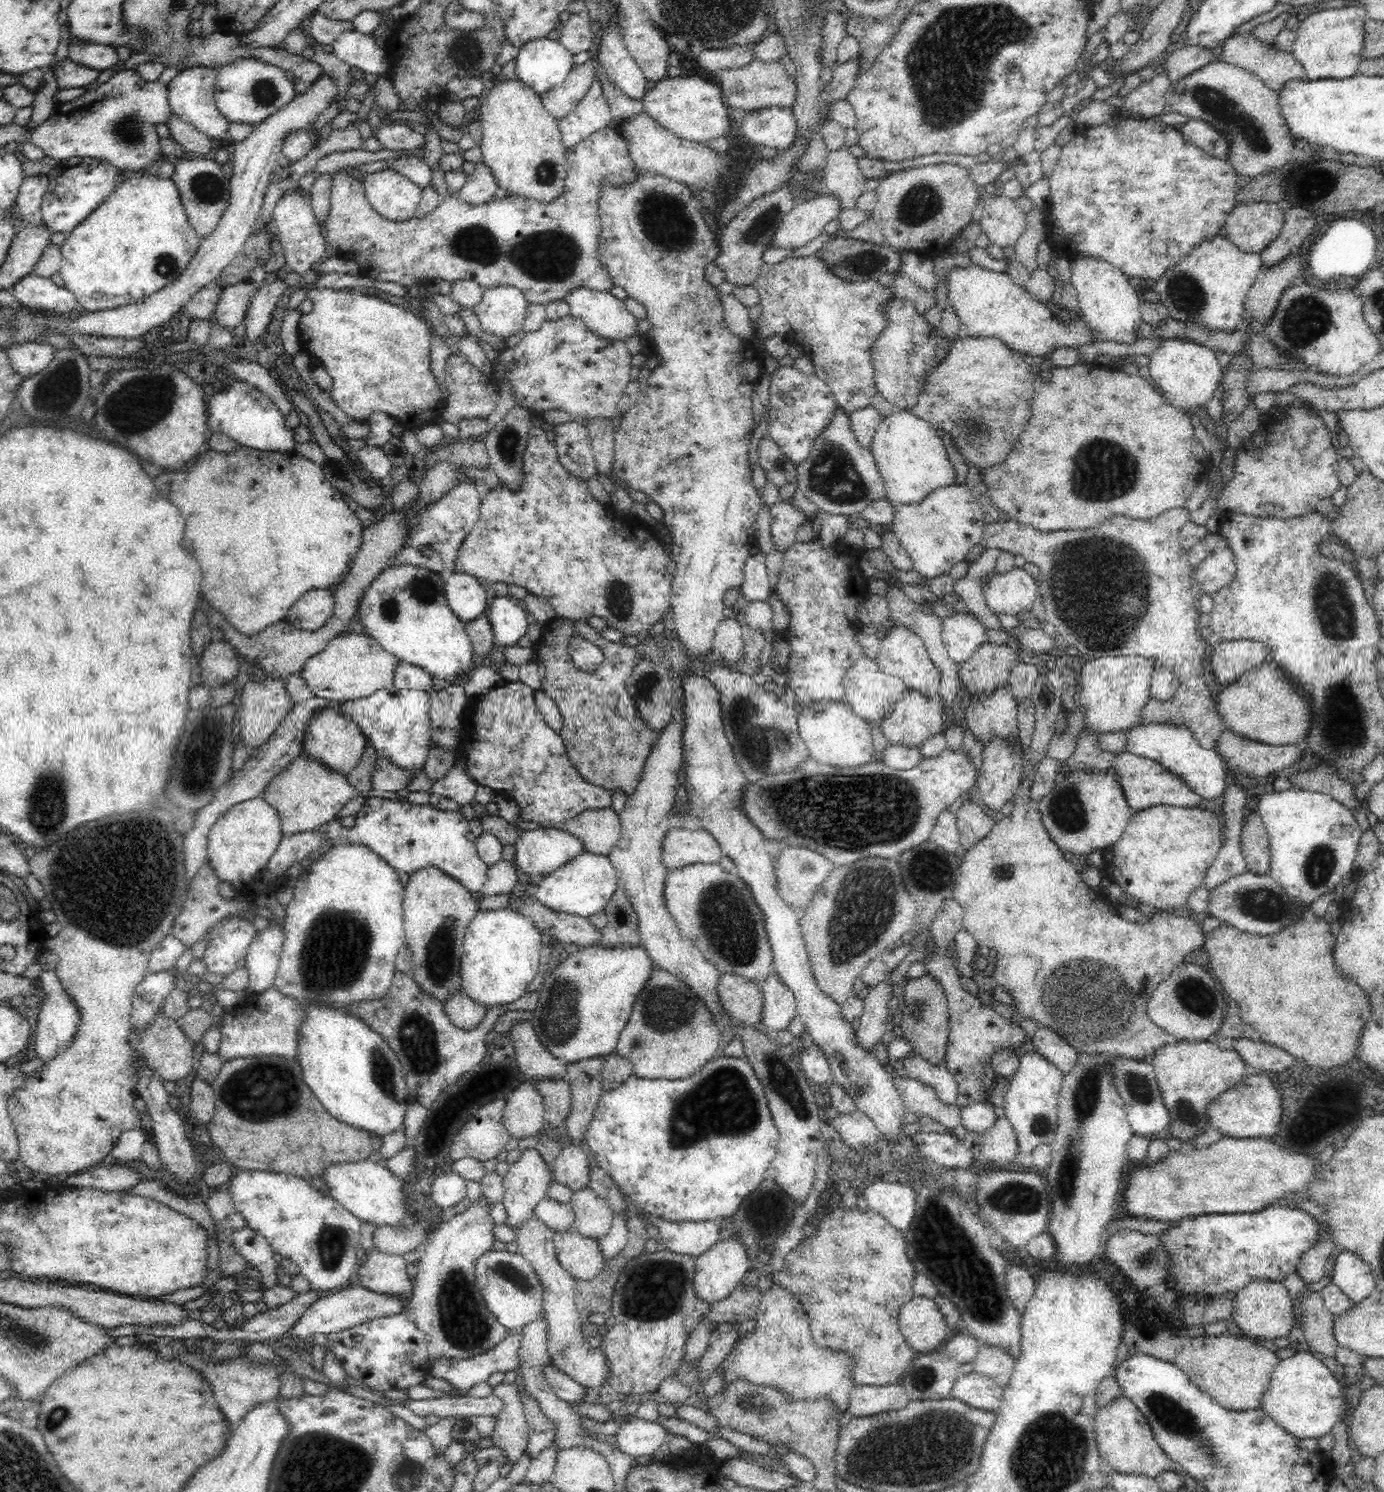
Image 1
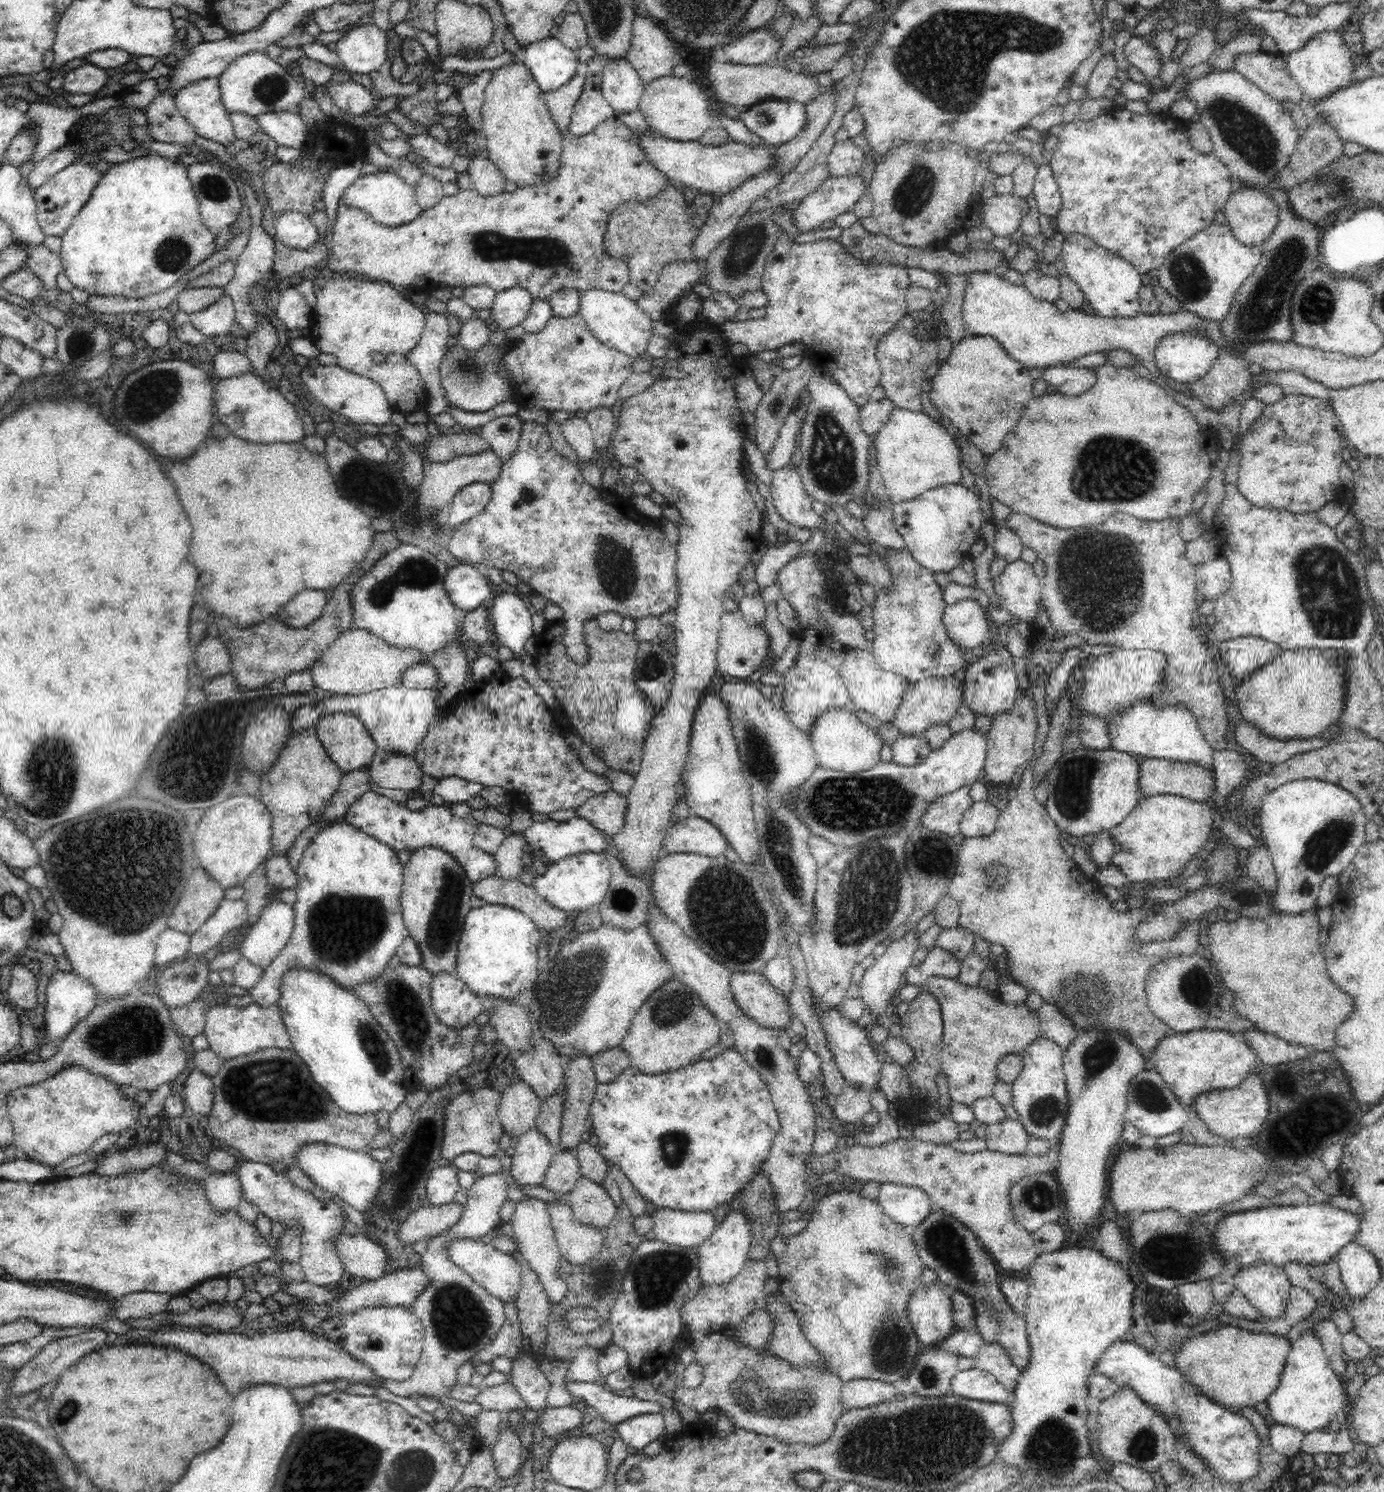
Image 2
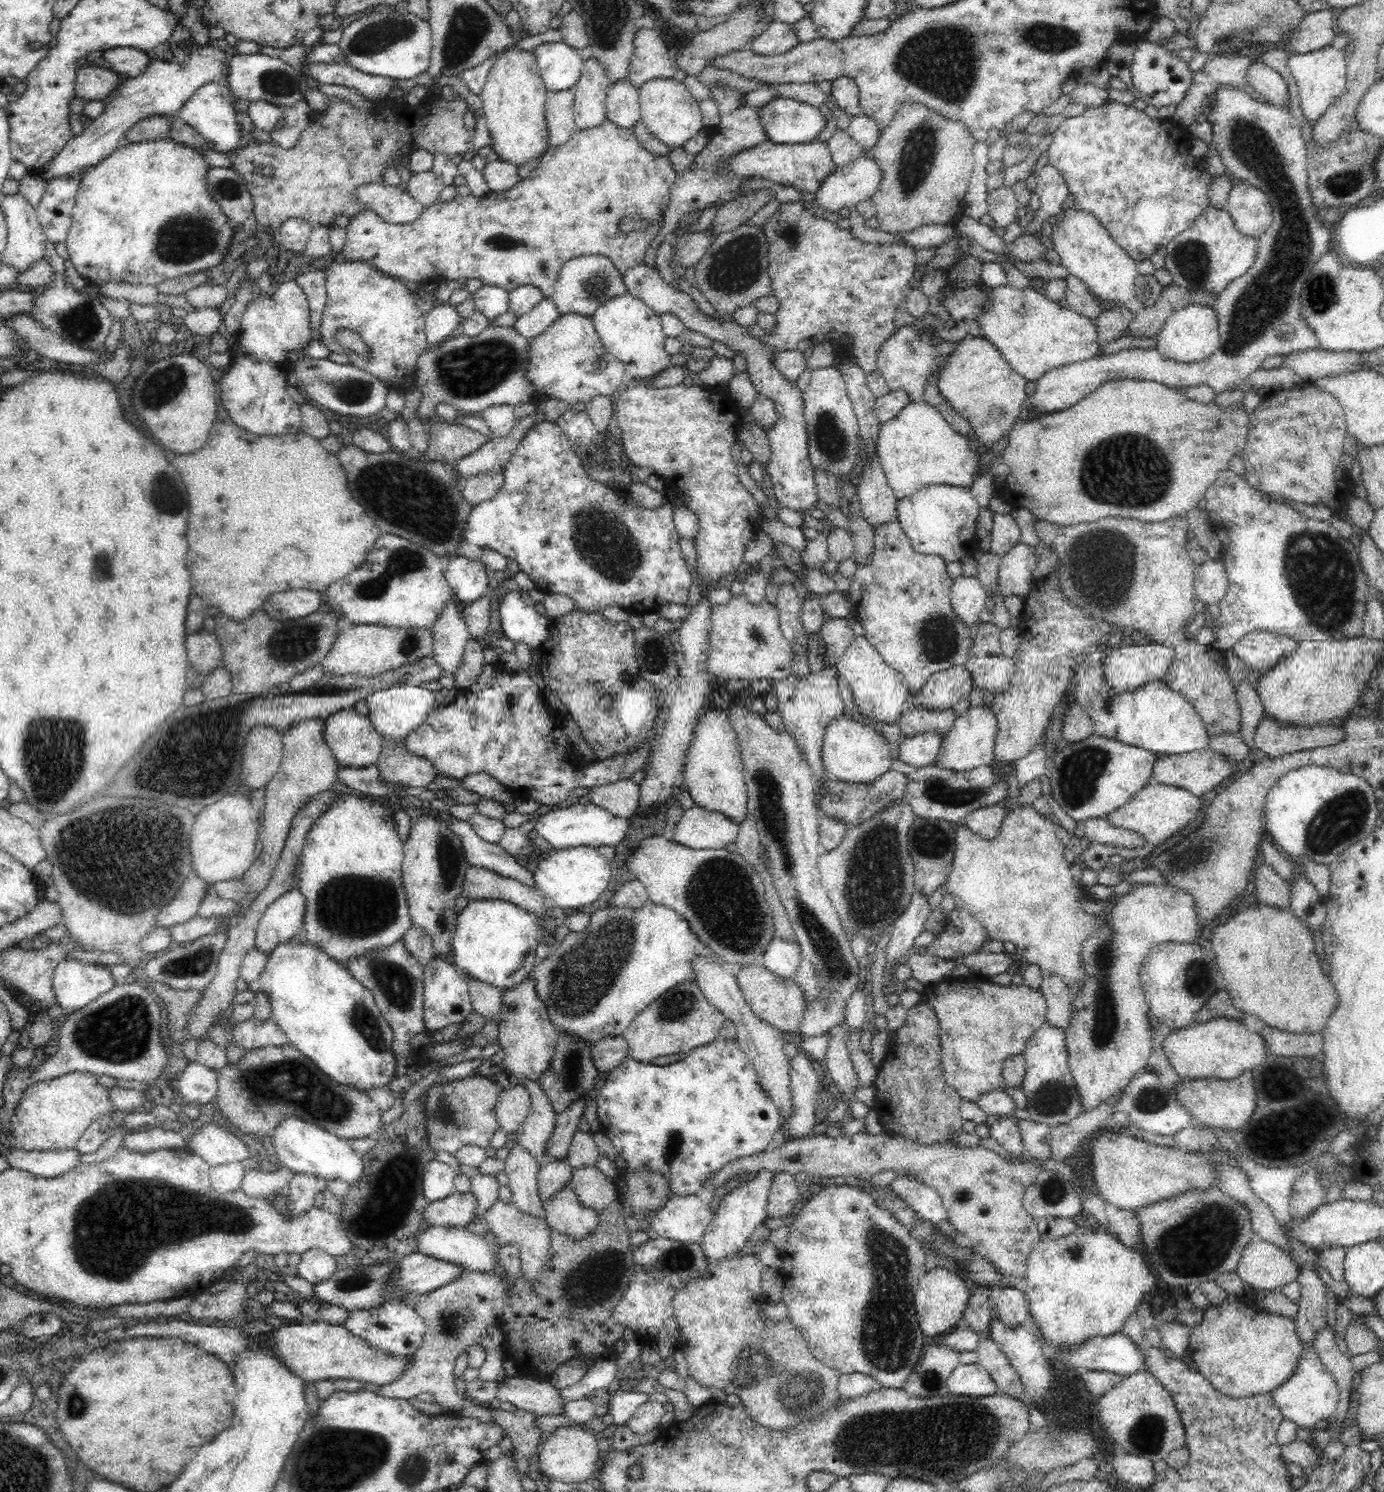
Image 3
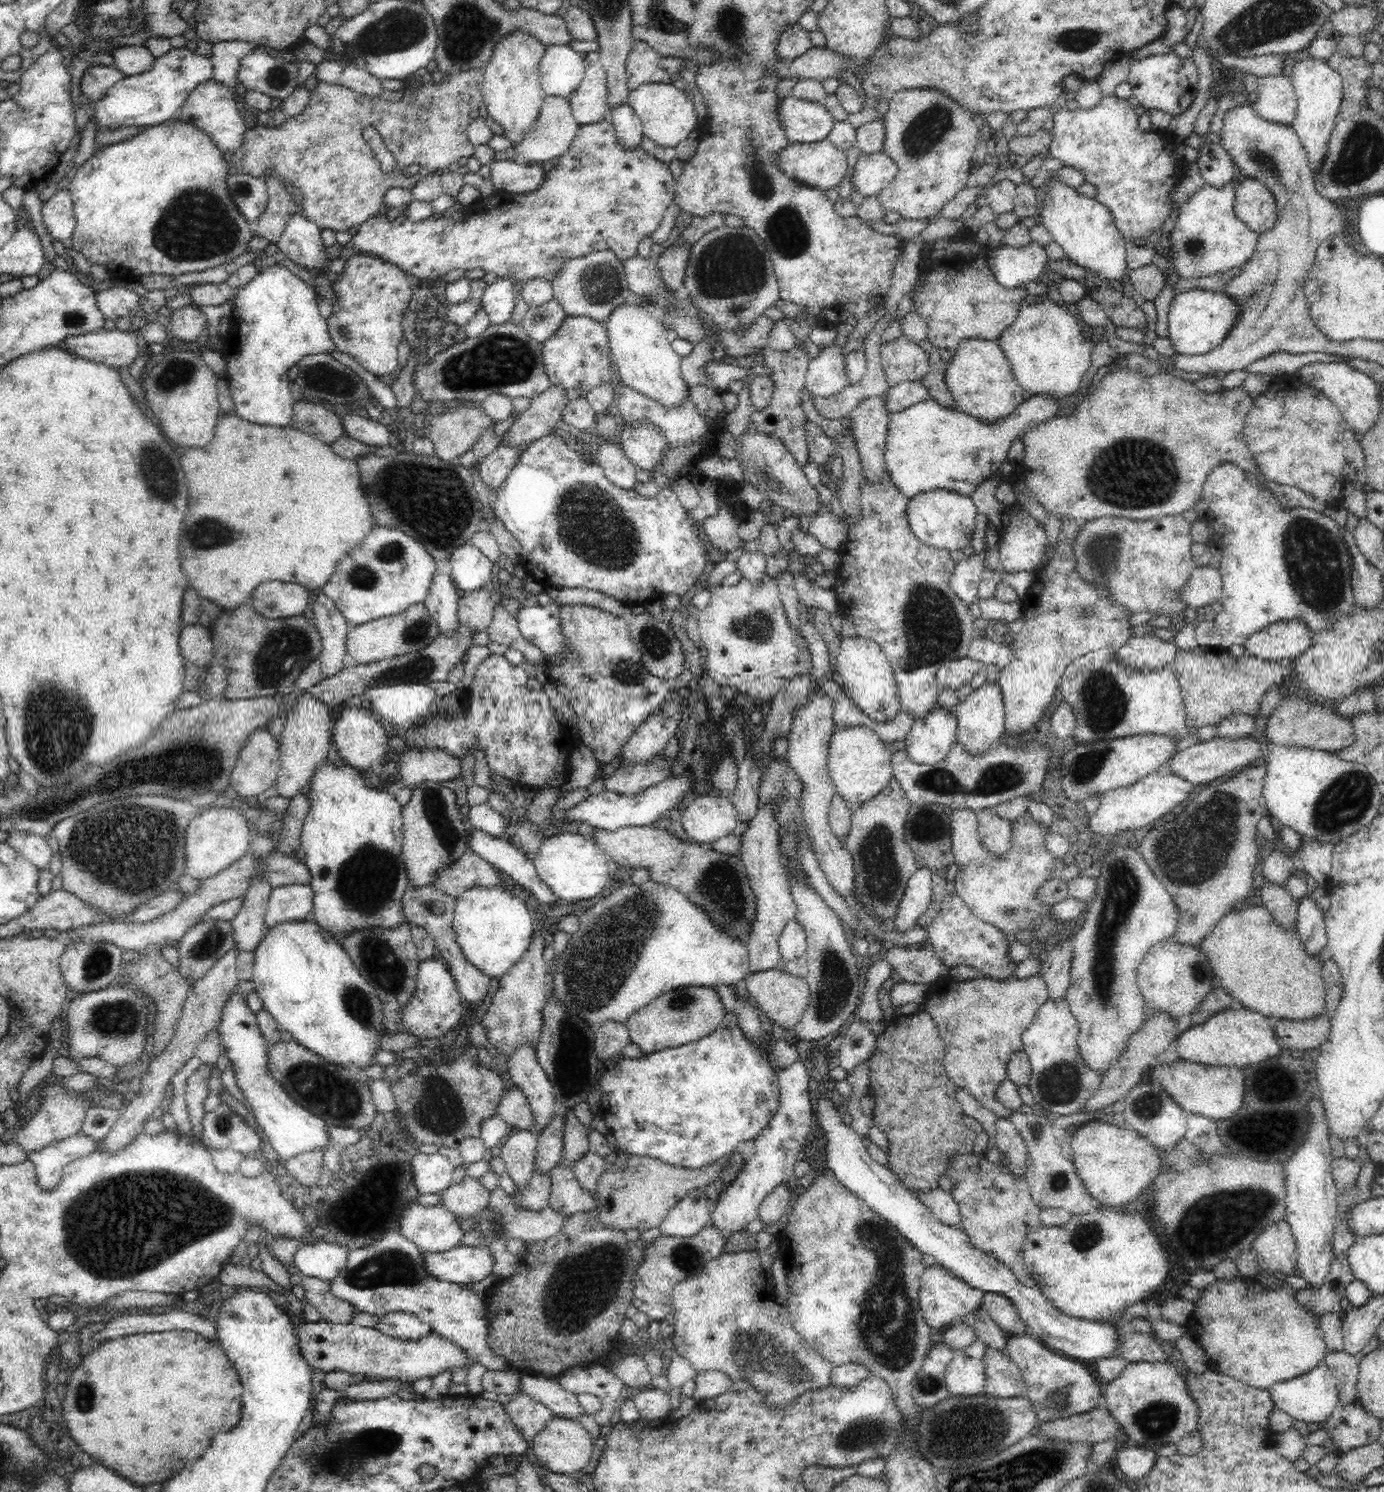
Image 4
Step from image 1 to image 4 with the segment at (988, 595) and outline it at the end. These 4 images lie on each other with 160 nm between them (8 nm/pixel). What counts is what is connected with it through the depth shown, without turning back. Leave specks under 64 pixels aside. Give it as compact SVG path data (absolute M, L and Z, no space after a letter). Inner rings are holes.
M1026 511L1011 513L1010 524L999 542L999 561L1007 574L1038 571L1045 556L1048 541L1044 527Z

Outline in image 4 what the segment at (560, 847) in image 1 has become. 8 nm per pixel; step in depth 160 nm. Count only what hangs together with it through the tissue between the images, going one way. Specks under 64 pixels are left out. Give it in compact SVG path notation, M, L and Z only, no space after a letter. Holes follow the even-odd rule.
M670 777L631 797L618 795L604 789L598 795L584 798L572 808L566 808L562 812L553 811L550 814L550 825L556 829L556 835L564 833L566 830L573 831L583 823L592 826L596 831L604 829L604 831L612 832L624 827L652 826L654 821L665 815L674 806L676 807L676 803L682 801L686 794L690 794L692 784L694 784L692 778L688 780L686 777Z

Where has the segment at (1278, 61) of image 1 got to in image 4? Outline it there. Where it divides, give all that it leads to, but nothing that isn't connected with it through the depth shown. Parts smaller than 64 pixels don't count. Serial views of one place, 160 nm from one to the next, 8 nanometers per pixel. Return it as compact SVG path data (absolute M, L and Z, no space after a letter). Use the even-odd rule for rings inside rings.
M1287 73L1257 77L1254 110L1264 121L1291 124L1297 111L1297 98Z

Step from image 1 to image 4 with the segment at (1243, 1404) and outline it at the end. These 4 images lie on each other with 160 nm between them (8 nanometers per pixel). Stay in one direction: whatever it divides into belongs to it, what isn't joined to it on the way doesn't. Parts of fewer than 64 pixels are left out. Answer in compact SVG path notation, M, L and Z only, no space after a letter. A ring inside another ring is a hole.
M1240 1277L1227 1283L1217 1279L1195 1302L1186 1330L1194 1335L1194 1339L1204 1349L1211 1370L1244 1382L1247 1386L1268 1391L1277 1382L1296 1378L1320 1364L1326 1354L1327 1346L1318 1324L1319 1317L1292 1299L1294 1294L1295 1290L1286 1283L1272 1290L1256 1279Z

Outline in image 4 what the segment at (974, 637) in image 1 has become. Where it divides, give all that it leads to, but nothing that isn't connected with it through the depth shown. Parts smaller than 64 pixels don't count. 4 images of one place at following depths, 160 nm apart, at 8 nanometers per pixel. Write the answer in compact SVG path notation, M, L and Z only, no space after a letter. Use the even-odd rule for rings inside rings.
M985 552L975 554L970 558L964 557L950 575L949 585L960 601L967 606L979 602L978 587L982 572L985 569Z

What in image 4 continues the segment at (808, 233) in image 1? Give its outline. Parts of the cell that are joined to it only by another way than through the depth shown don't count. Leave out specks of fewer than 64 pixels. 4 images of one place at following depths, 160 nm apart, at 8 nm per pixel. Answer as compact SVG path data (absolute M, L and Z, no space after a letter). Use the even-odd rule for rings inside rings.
M883 152L870 155L860 155L850 178L853 192L863 198L878 195L888 183L894 180L898 166Z

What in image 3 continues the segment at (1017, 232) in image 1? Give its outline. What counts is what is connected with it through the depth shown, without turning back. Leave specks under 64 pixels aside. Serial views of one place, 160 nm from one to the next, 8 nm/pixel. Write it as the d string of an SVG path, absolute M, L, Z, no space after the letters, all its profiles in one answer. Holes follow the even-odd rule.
M998 188L988 194L988 214L986 220L993 226L1005 229L1016 220L1020 206L1011 188Z

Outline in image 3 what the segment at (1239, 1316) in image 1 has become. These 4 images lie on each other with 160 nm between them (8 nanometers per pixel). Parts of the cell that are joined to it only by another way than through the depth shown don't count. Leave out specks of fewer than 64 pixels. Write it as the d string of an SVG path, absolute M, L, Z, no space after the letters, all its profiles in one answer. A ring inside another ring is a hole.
M1253 1236L1253 1240L1245 1246L1235 1272L1254 1290L1261 1290L1264 1293L1282 1290L1287 1284L1296 1281L1299 1275L1292 1257L1278 1246L1260 1241L1258 1236Z

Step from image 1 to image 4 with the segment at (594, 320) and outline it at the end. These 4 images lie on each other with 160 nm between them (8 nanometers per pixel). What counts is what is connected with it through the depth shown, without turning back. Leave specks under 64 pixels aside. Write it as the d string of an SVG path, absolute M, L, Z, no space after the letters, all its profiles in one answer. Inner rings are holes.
M634 299L622 302L608 314L604 327L611 361L618 366L623 386L629 386L664 406L678 406L684 400L689 387L680 377L683 357L671 347L666 329L646 309L646 305Z

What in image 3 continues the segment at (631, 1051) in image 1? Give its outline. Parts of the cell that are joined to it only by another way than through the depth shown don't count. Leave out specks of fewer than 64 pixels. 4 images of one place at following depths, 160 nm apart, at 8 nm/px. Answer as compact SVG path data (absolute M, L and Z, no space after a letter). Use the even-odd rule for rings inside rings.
M694 981L676 984L650 1002L629 1024L623 1037L628 1043L628 1057L650 1064L660 1056L672 1056L678 1052L690 1052L716 1040L724 1024L724 1015L710 1005Z

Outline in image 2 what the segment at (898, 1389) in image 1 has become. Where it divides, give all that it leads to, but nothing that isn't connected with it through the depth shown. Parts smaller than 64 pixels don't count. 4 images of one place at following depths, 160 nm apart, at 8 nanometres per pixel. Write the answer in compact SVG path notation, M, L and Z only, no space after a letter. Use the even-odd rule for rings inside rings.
M854 1380L843 1384L841 1397L846 1411L882 1404L897 1397L893 1383L880 1380Z

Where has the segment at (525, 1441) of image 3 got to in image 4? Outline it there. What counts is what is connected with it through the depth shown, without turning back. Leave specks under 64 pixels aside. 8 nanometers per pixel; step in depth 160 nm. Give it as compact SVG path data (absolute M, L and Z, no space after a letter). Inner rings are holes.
M517 1394L502 1407L518 1429L518 1433L528 1444L543 1431L543 1428L546 1428L547 1422L556 1418L550 1409L541 1405L540 1402L530 1399L528 1395Z

